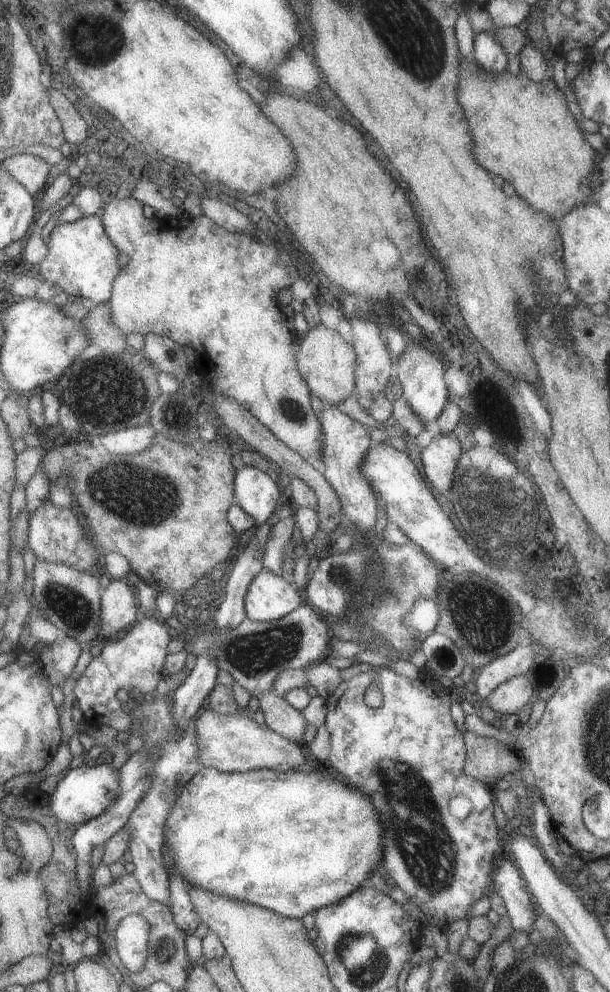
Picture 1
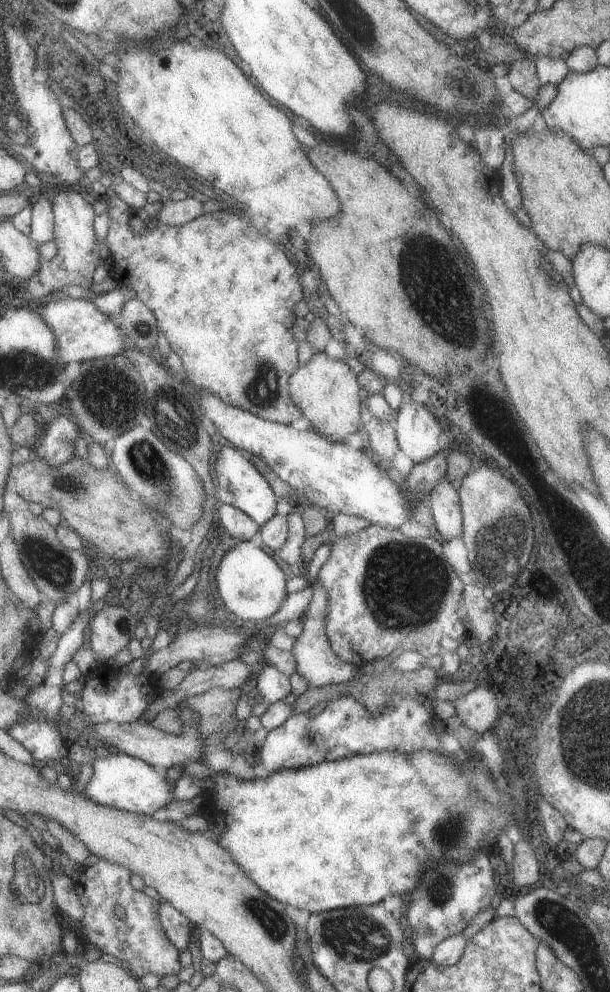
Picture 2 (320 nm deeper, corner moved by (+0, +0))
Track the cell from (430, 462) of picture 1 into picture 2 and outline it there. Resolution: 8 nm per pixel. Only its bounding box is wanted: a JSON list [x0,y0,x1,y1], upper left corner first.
[426,478,462,542]

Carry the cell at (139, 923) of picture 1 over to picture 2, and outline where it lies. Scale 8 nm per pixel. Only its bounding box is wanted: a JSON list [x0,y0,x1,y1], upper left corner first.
[160,900,192,953]

